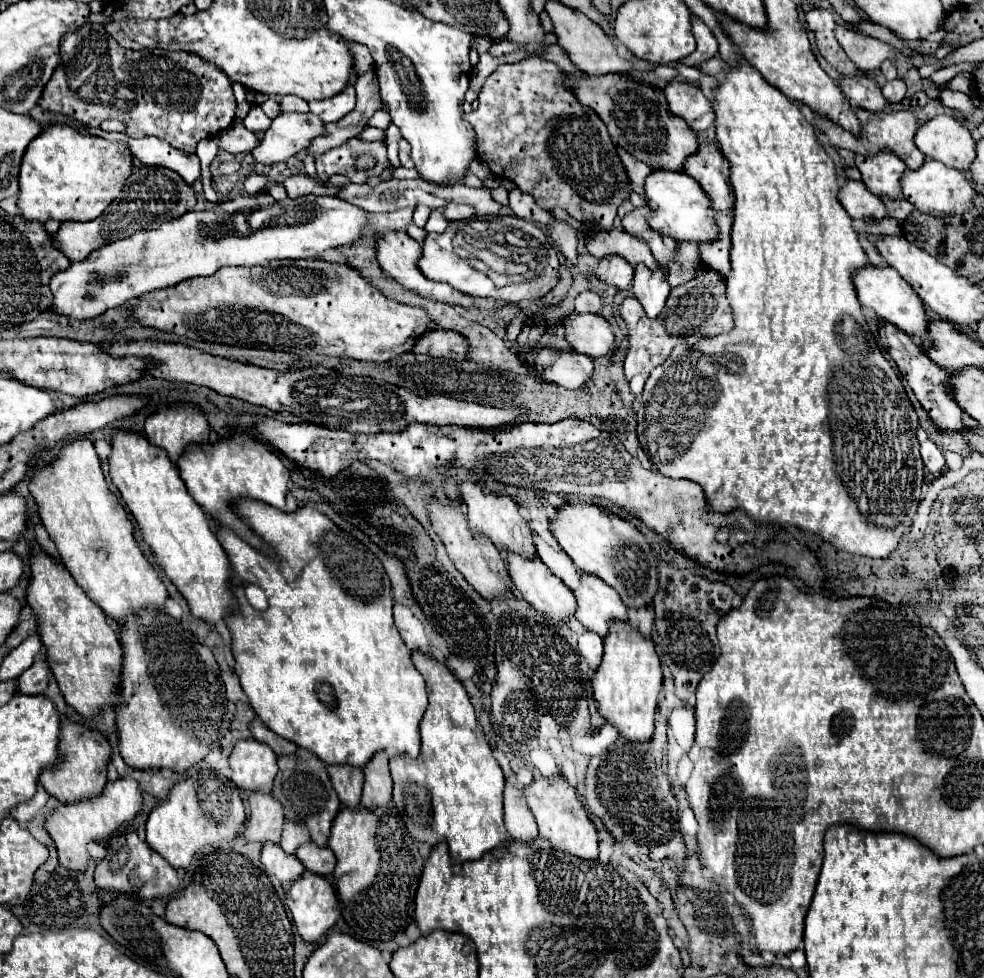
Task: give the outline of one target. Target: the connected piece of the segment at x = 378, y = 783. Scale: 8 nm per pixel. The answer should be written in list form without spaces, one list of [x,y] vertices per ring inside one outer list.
[[[376,752],[374,760],[364,768],[364,792],[362,804],[366,808],[376,808],[392,800],[392,778],[388,770],[388,754]]]

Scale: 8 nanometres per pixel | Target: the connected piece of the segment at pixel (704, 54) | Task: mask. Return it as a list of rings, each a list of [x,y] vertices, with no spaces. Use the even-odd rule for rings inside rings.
[[[692,16],[692,32],[694,32],[694,38],[696,38],[698,46],[688,58],[680,60],[680,64],[700,66],[700,64],[704,64],[706,60],[710,60],[718,54],[718,42],[716,42],[714,34],[710,32],[710,28],[696,16]]]

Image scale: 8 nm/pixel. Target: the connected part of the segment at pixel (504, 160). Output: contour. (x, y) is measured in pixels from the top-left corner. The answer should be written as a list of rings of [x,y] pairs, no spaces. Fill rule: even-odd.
[[[530,56],[516,64],[502,64],[486,78],[478,96],[480,106],[474,112],[464,114],[464,118],[476,132],[478,160],[484,162],[492,174],[516,182],[516,186],[522,192],[532,194],[536,204],[544,210],[562,206],[572,218],[584,224],[596,222],[610,230],[616,218],[616,208],[632,192],[628,176],[616,154],[616,146],[608,136],[606,124],[592,108],[586,108],[576,100],[564,86],[564,78],[566,74],[560,72],[556,64],[540,56]]]

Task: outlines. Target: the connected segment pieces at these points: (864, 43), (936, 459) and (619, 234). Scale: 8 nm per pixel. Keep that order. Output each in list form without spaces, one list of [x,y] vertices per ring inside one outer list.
[[[838,24],[836,26],[836,40],[844,48],[848,58],[864,72],[872,72],[872,70],[880,68],[880,64],[884,60],[902,56],[892,46],[888,46],[876,38],[862,36],[860,32],[854,32],[852,26],[840,26]]]
[[[926,440],[920,445],[920,454],[925,468],[932,474],[940,474],[940,470],[945,466],[943,447],[937,445],[932,440]]]
[[[592,226],[586,238],[586,248],[596,258],[618,254],[626,258],[630,264],[644,262],[648,268],[656,268],[656,260],[650,248],[638,236],[626,230],[620,230],[616,226],[610,232],[602,232],[602,228]]]

